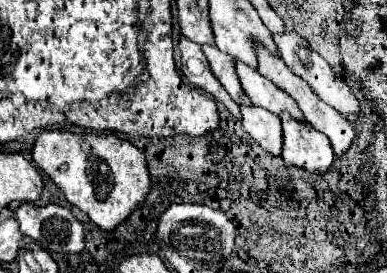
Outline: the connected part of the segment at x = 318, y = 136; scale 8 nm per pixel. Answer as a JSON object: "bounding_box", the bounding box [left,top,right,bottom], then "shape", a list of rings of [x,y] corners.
{"bounding_box":[280,111,334,173],"shape":[[[282,111],[280,121],[284,129],[282,159],[286,165],[298,165],[312,173],[324,173],[334,161],[328,137],[316,131],[310,123],[290,117],[288,111]]]}

